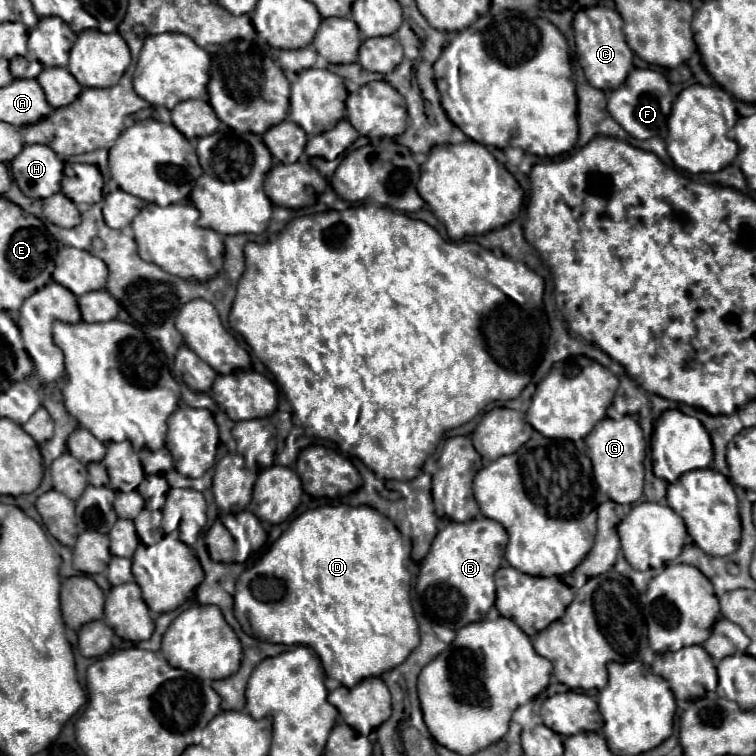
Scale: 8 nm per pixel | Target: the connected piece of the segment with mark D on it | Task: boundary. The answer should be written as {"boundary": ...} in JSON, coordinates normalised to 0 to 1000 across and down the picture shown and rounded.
{"boundary":[[[450,667],[407,675],[333,751],[320,757],[310,786],[311,816],[321,833],[343,847],[415,857],[431,894],[471,907],[479,897],[503,894],[532,878],[553,854],[553,825],[542,802],[542,725],[545,717],[495,672]]]}

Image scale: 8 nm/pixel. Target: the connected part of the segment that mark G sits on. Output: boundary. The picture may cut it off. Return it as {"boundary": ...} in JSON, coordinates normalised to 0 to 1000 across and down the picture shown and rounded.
{"boundary":[[[825,550],[820,556],[799,553],[796,558],[791,558],[791,563],[775,577],[775,601],[783,608],[786,632],[796,653],[802,653],[807,661],[817,667],[836,667],[849,659],[849,643],[852,643],[849,611],[854,603],[854,587],[849,566],[839,553],[833,550]]]}

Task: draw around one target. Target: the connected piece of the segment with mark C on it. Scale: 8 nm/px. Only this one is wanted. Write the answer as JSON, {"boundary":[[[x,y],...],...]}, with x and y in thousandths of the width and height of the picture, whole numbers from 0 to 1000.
{"boundary":[[[799,7],[769,12],[762,24],[758,25],[758,41],[762,45],[762,69],[765,69],[765,82],[770,87],[772,79],[772,98],[775,106],[791,116],[791,119],[815,119],[817,114],[825,111],[831,103],[831,95],[836,93],[836,77],[839,69],[831,63],[825,42],[823,42],[823,21],[813,11]]]}

